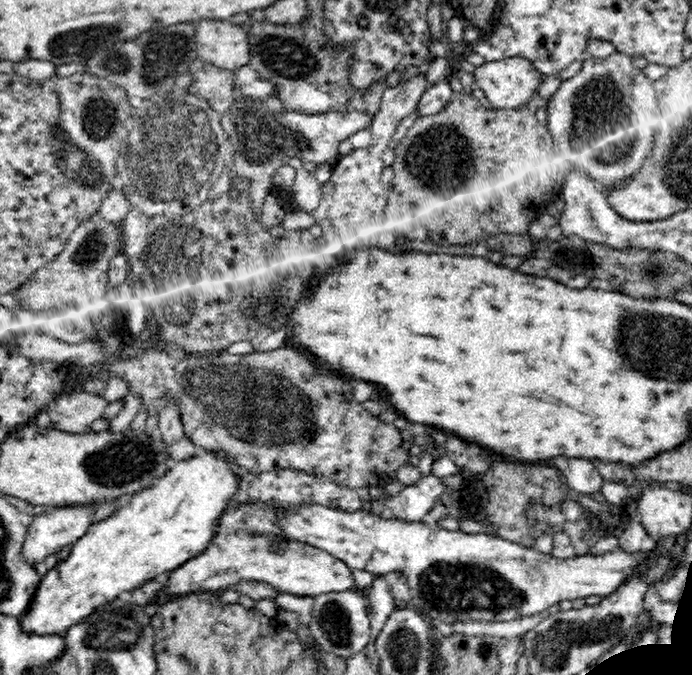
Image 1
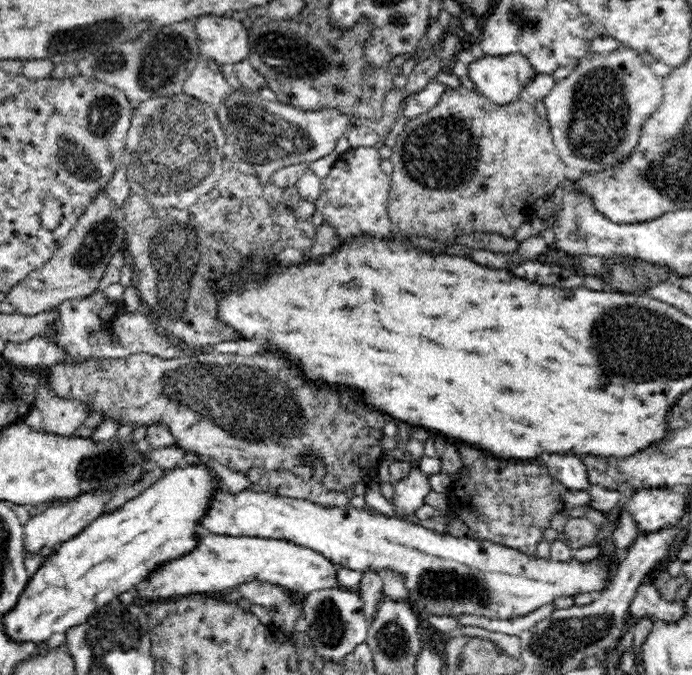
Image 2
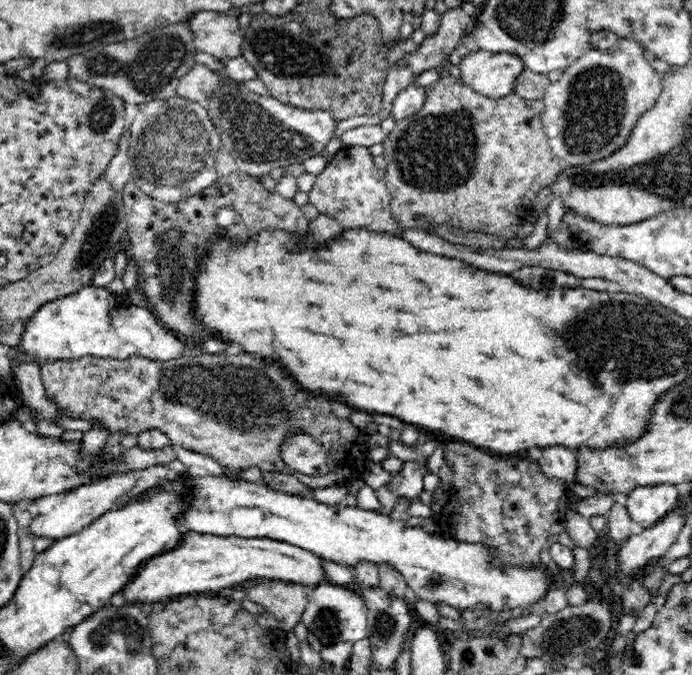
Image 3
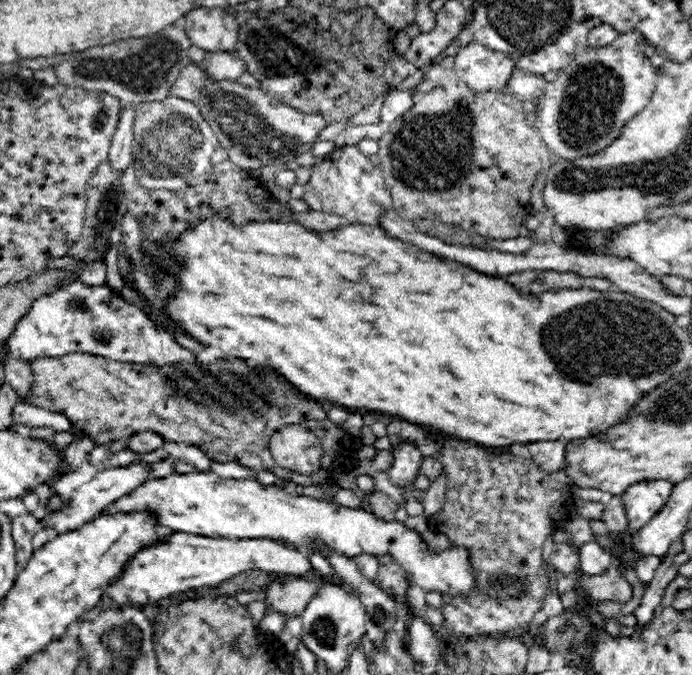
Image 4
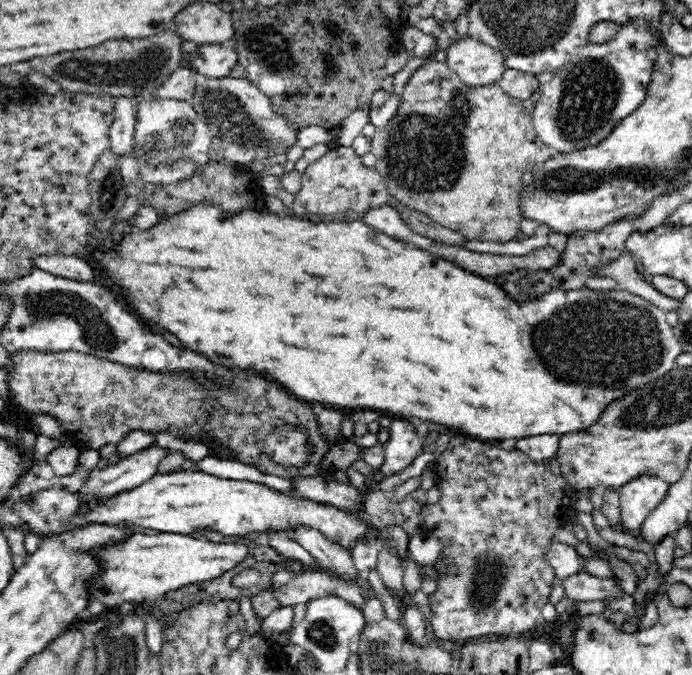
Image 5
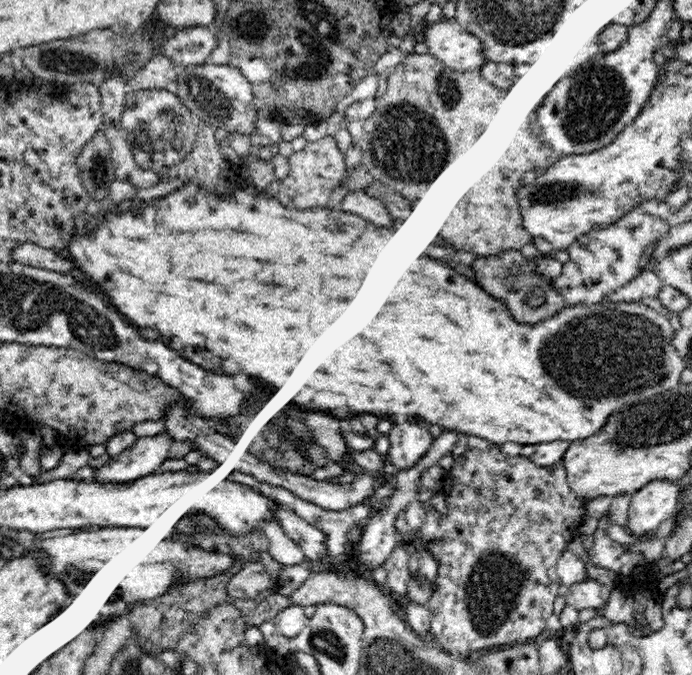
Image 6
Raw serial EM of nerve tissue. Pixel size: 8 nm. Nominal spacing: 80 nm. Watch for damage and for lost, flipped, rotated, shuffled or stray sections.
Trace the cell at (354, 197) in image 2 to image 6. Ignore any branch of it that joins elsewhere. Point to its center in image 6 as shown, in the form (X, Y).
(314, 173)

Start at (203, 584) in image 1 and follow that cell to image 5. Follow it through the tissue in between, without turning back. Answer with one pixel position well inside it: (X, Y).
(145, 568)

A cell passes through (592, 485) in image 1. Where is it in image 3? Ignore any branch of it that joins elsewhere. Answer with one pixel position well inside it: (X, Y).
(560, 464)

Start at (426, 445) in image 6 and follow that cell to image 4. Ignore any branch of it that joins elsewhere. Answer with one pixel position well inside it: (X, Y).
(407, 459)

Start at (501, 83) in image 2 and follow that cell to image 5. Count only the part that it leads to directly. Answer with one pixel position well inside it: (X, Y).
(478, 65)

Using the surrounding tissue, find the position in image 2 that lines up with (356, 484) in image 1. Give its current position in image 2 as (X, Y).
(352, 485)

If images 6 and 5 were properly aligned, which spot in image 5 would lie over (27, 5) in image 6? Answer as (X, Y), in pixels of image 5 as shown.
(37, 14)

